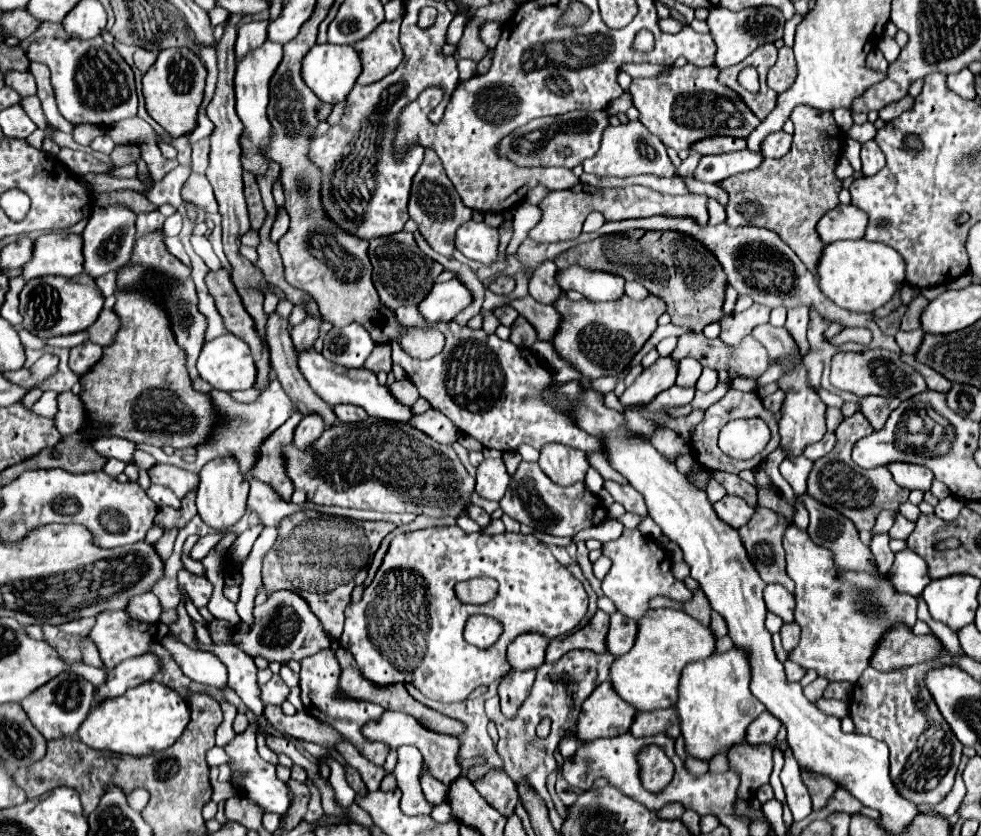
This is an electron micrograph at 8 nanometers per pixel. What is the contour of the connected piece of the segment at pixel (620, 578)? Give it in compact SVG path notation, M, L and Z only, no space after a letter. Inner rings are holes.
M624 530L618 540L604 544L602 550L604 556L612 560L612 568L602 580L602 590L624 616L638 622L650 610L650 598L654 596L664 596L676 602L688 602L692 598L692 592L684 586L684 582L672 576L670 558L666 556L666 550L656 544L654 538L642 536L638 530Z

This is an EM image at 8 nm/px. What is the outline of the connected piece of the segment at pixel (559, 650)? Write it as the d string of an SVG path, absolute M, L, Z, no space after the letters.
M598 610L594 614L594 618L584 628L566 636L562 642L560 640L550 642L548 648L546 648L546 662L554 662L554 660L562 658L562 654L576 650L576 648L586 648L586 650L604 654L606 652L608 624L610 624L610 616L602 610Z

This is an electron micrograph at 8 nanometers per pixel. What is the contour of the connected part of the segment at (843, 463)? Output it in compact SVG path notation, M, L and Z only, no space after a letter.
M856 412L850 418L846 418L836 428L834 450L830 454L826 454L824 458L816 460L812 466L812 472L808 476L808 494L812 498L816 498L818 502L844 514L848 520L854 522L854 526L858 530L872 530L876 516L882 510L898 510L898 506L902 502L906 502L908 494L910 494L906 488L900 488L894 482L894 478L886 466L880 466L874 470L862 470L860 466L854 466L854 462L850 458L850 450L852 450L854 442L864 436L864 432L872 432L872 430L874 428L862 416L862 412Z

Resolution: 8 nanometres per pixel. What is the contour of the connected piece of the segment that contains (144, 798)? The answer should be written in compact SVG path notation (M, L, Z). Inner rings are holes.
M142 788L134 790L132 794L128 794L128 798L132 798L132 808L134 808L136 812L140 812L140 810L148 804L148 792L142 790Z

